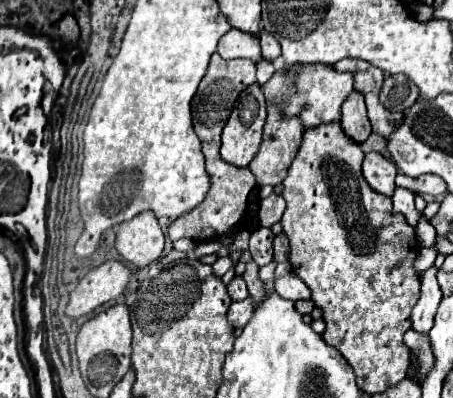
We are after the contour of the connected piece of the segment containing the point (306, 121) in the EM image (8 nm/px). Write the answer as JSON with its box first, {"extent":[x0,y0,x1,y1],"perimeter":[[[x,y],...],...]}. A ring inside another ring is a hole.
{"extent":[262,63,354,129],"perimeter":[[[296,63],[292,69],[276,71],[270,77],[270,81],[262,85],[262,93],[268,103],[274,103],[282,111],[284,119],[300,117],[302,127],[310,129],[310,127],[340,121],[340,105],[352,93],[354,89],[352,83],[354,79],[350,71],[340,73],[332,65],[324,65],[324,63],[310,63],[310,65]]]}

